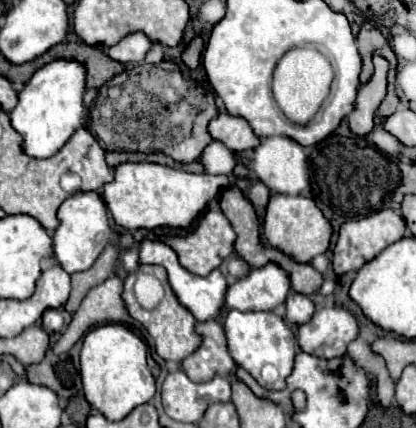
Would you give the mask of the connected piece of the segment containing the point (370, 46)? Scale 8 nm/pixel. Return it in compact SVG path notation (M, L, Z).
M364 23L362 29L360 29L360 35L358 35L358 51L364 59L364 63L370 63L372 59L372 53L378 51L382 53L390 63L392 67L396 65L396 55L392 53L392 49L388 47L388 41L384 39L384 35L378 31L378 27L374 27L372 23Z

